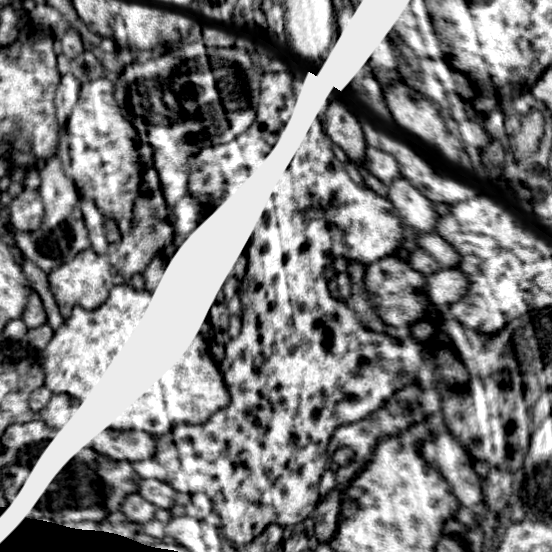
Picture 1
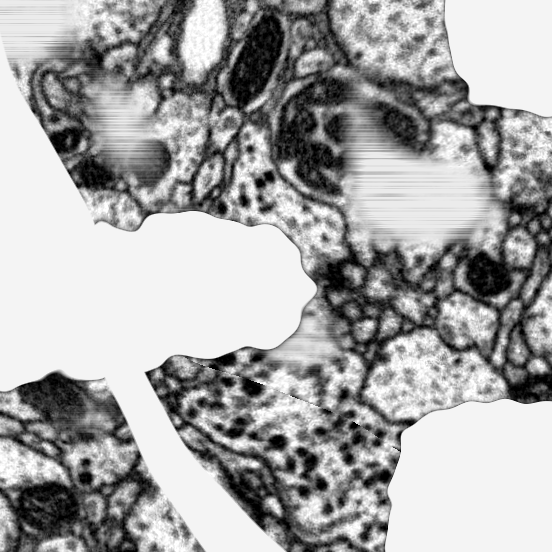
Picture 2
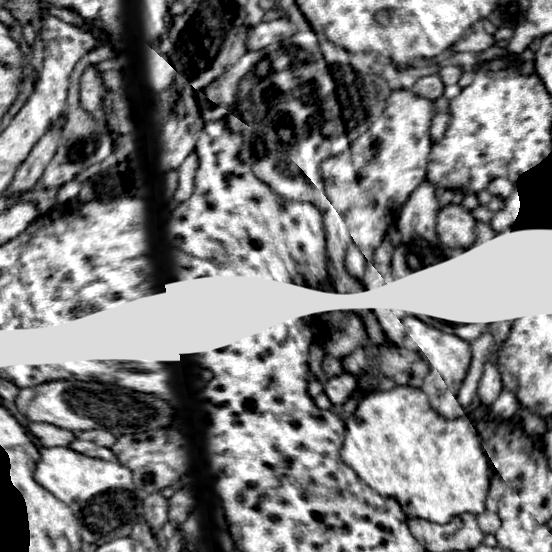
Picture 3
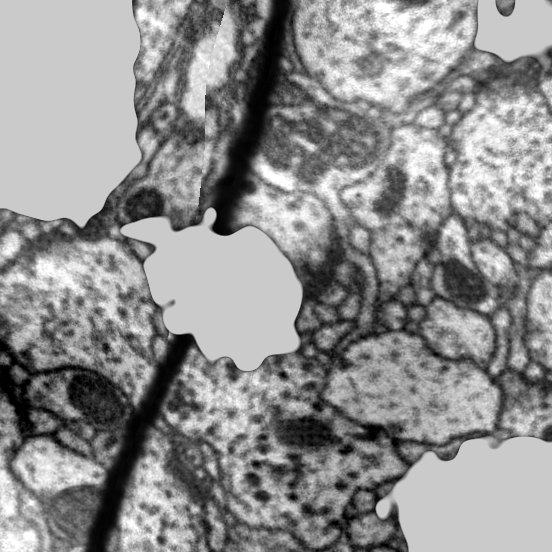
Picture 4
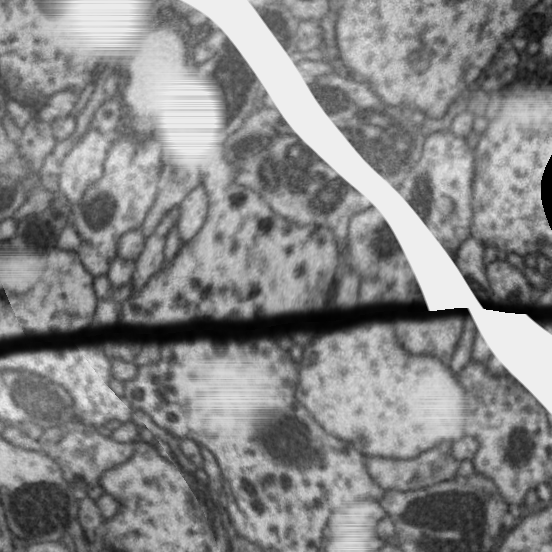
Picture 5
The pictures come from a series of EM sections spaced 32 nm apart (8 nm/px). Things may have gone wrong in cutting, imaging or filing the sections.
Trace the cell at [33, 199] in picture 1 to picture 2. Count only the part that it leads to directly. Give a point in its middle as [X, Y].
[520, 251]

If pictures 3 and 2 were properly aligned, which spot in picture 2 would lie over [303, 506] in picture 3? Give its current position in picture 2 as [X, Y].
[346, 466]

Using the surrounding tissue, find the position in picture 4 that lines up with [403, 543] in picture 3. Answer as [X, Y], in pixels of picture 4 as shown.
[390, 466]

